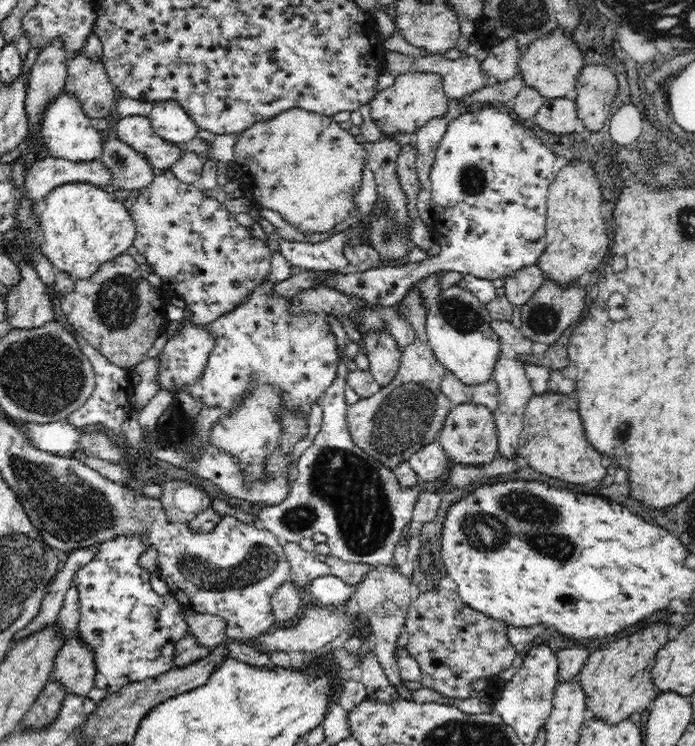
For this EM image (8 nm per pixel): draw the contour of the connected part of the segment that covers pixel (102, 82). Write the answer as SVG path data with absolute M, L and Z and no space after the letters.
M80 52L69 59L67 73L64 94L76 98L87 117L106 118L117 100L103 63L88 59L84 52Z

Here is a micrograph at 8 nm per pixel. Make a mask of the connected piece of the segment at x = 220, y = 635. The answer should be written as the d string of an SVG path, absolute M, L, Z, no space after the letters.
M189 611L185 614L185 619L189 632L198 639L198 643L202 646L213 649L228 639L224 630L224 619L220 616Z

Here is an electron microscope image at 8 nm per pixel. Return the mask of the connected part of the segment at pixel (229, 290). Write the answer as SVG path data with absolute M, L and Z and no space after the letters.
M166 169L134 199L129 209L136 227L133 245L144 256L145 268L163 281L170 294L181 297L191 312L189 319L172 322L163 339L180 333L186 324L206 326L241 304L242 299L271 274L272 251L236 221L224 203L204 197L198 184L186 184Z

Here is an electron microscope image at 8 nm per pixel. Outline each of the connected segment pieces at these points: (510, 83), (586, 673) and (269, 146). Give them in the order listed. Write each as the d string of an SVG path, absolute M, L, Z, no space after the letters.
M518 73L504 82L490 83L460 101L465 102L466 105L480 102L483 106L506 106L524 87L524 82Z
M652 622L632 636L604 643L589 654L577 682L584 691L585 710L590 717L615 725L628 719L634 712L647 713L648 704L658 695L652 684L652 666L658 651L668 642L668 636L668 624Z
M292 109L272 119L254 123L238 135L238 140L233 145L232 170L243 194L248 196L252 203L260 209L276 210L301 235L330 231L338 223L348 219L348 214L354 210L354 202L352 198L348 198L348 194L356 194L362 180L362 166L366 164L368 157L369 154L362 148L362 143L358 144L354 136L342 130L340 123L334 121L333 116Z

